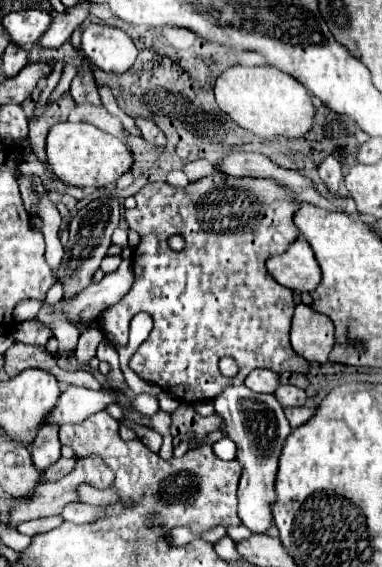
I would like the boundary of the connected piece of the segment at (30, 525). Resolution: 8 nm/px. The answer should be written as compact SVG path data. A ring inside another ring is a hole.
M54 516L54 518L42 518L42 520L30 520L30 522L22 522L16 530L20 534L26 534L26 536L38 536L38 534L44 534L56 526L60 526L64 520L60 516Z

